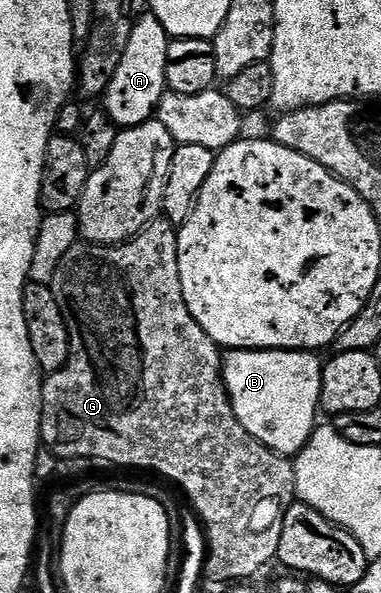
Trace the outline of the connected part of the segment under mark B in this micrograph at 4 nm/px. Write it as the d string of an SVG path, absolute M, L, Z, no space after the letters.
M229 350L224 353L221 378L229 395L235 416L263 446L275 450L280 456L296 457L307 446L313 429L319 423L317 412L321 408L322 361L316 360L309 350Z

